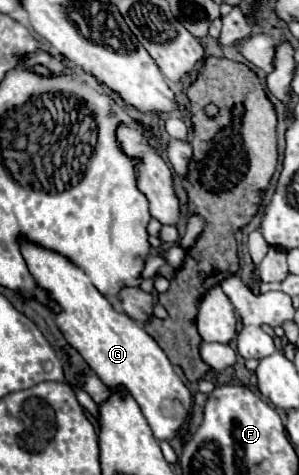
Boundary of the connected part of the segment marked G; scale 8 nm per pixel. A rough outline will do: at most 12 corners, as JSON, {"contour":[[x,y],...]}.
{"contour":[[23,235],[67,343],[133,395],[155,439],[191,393],[157,341],[67,257]]}

